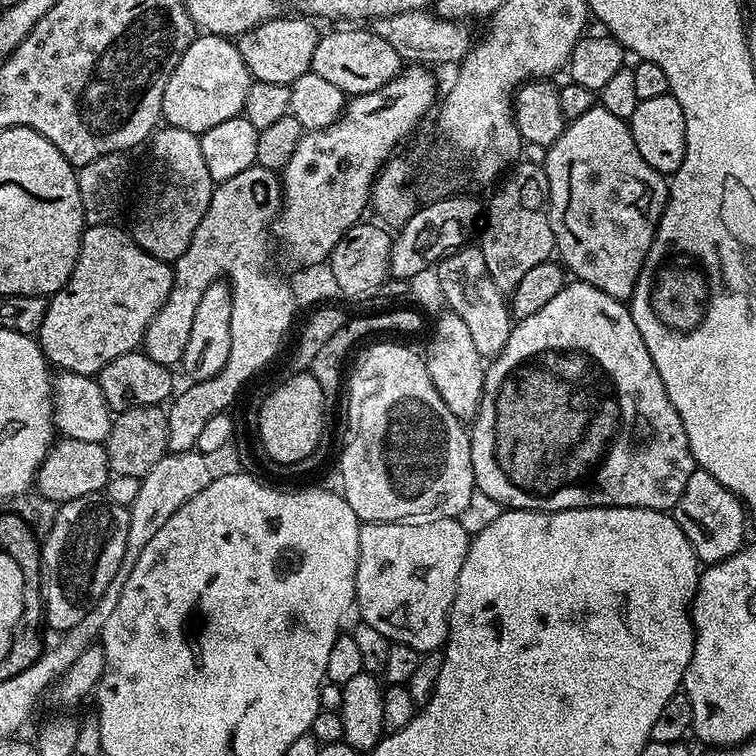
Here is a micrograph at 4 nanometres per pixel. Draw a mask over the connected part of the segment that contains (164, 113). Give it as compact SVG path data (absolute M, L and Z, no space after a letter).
M197 35L186 54L182 54L174 74L170 74L170 82L166 82L160 111L163 123L170 128L197 134L210 130L210 126L218 126L218 122L226 122L226 118L243 113L246 94L253 82L246 62L242 62L239 47L231 39Z

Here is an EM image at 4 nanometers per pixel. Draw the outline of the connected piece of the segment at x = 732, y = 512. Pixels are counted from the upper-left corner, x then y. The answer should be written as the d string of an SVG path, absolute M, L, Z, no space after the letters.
M696 468L690 478L686 478L686 490L682 490L682 498L678 498L676 505L670 509L670 514L678 522L682 534L686 534L692 549L696 551L697 561L705 565L722 562L745 547L744 505L733 492L722 486L722 482L718 482L718 478L706 474L706 470Z

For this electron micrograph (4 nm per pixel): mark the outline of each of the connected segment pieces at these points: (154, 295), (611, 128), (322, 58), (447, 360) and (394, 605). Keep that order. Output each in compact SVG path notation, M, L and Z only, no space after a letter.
M115 223L85 227L74 270L68 281L49 299L46 318L42 318L38 333L38 343L49 365L57 369L95 377L106 366L106 362L114 362L114 358L122 354L137 351L143 345L152 319L170 298L173 265L146 254L146 250L142 250L142 246L138 246L125 229L123 232L116 227Z
M593 106L590 110L586 110L586 114L582 114L577 120L571 121L565 127L564 132L553 142L551 148L547 149L543 165L546 177L549 178L549 222L550 226L553 227L554 238L556 239L555 251L558 256L560 254L561 257L559 256L559 259L562 261L563 267L571 275L573 272L576 275L573 277L577 281L602 290L602 294L610 294L610 298L615 300L631 301L636 279L642 270L644 259L650 250L652 239L656 233L656 224L660 221L660 216L663 214L664 207L668 201L669 181L666 179L665 173L654 170L654 166L650 166L650 162L646 162L646 158L642 158L642 154L638 154L638 146L634 146L634 138L632 137L629 121L622 118L614 118L614 114L610 114L610 110L599 106Z
M340 26L337 32L324 32L318 46L314 48L311 71L318 74L318 78L326 78L338 90L344 92L345 97L351 98L370 94L374 90L382 90L388 82L402 71L402 61L398 50L390 46L383 38L378 38L364 26Z
M444 310L436 320L436 329L432 332L432 341L428 344L428 352L426 351L426 363L430 378L438 394L442 394L442 402L446 402L450 414L465 422L475 420L484 389L486 364L474 347L470 329L451 310Z
M421 519L419 522L397 522L395 524L360 525L358 546L358 570L356 571L355 607L360 607L359 619L374 626L394 644L405 644L421 654L436 654L448 643L448 612L452 609L458 574L462 574L462 562L470 543L470 534L462 530L459 519Z

